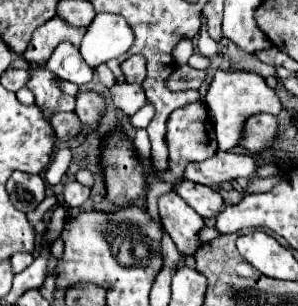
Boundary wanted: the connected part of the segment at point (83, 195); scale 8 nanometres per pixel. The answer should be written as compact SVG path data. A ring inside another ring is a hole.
M65 182L65 188L63 188L63 198L67 200L67 204L71 208L79 208L87 198L89 198L89 188L81 186L79 182Z

